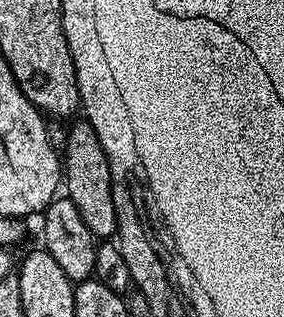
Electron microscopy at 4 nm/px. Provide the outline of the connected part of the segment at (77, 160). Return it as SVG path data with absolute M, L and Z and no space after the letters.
M84 118L78 120L65 140L65 152L63 148L63 188L64 191L69 191L66 192L67 199L75 202L75 210L79 210L87 230L91 230L95 238L109 238L117 230L115 198L111 190L111 166L89 121Z

